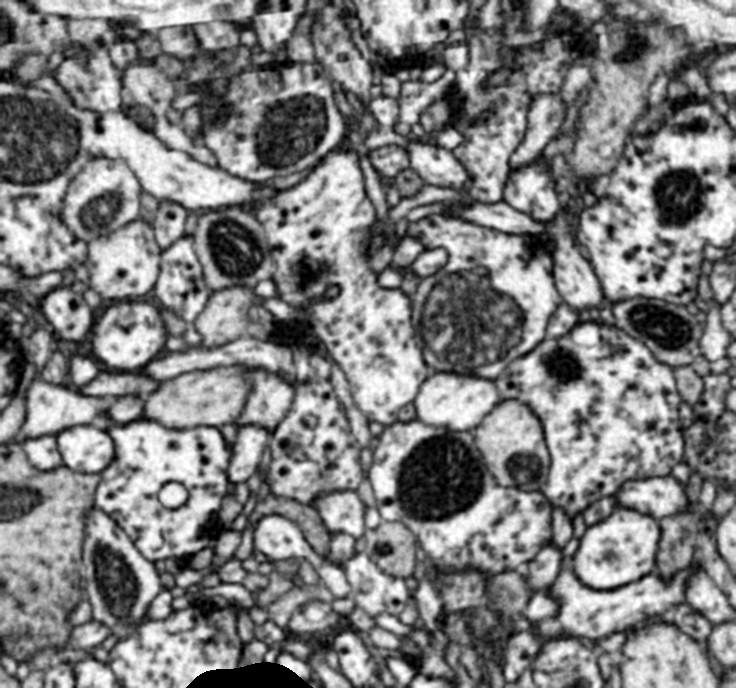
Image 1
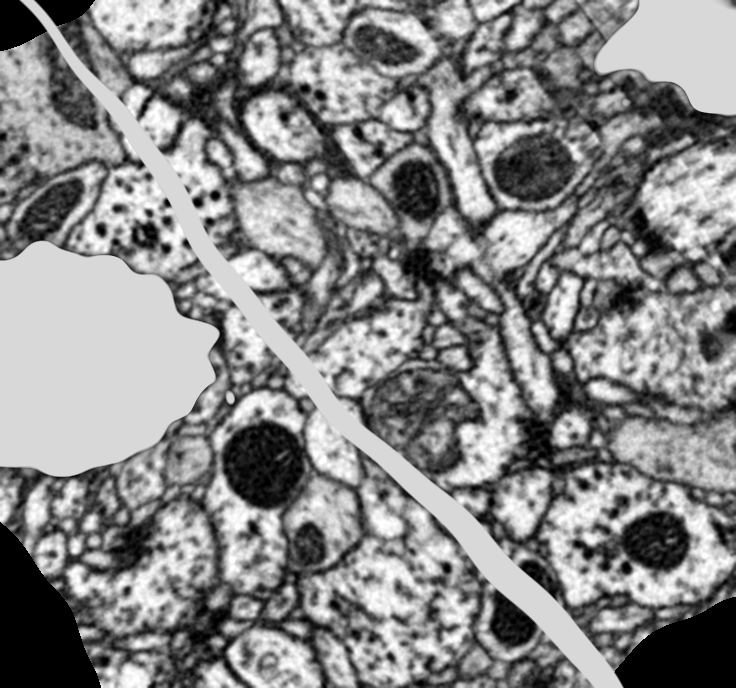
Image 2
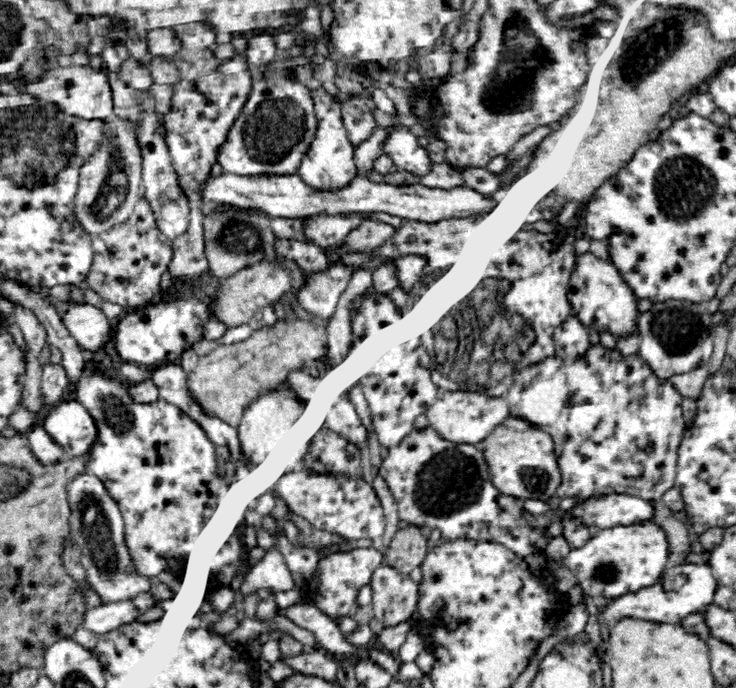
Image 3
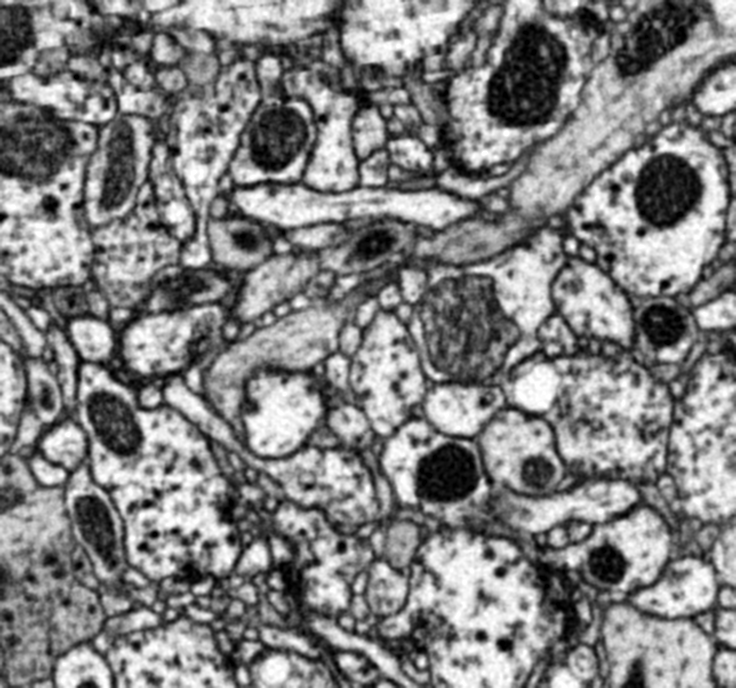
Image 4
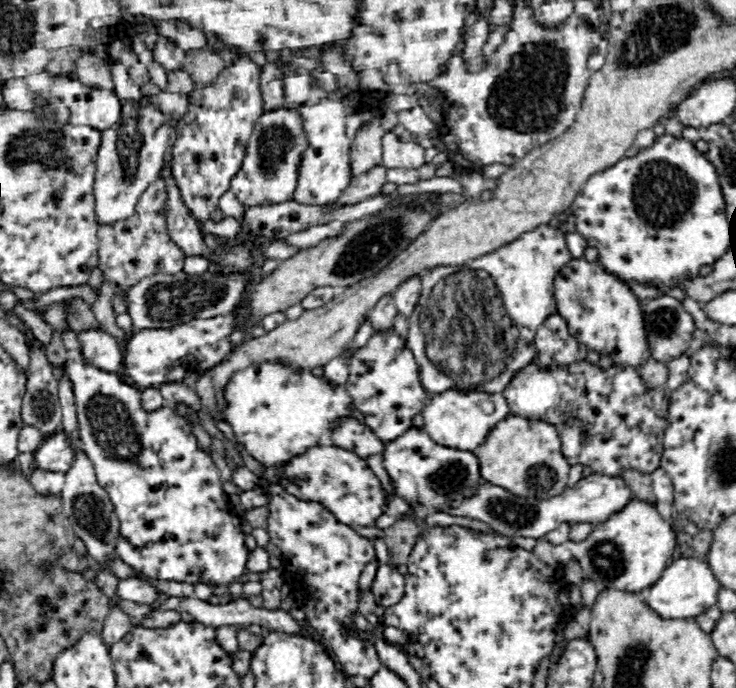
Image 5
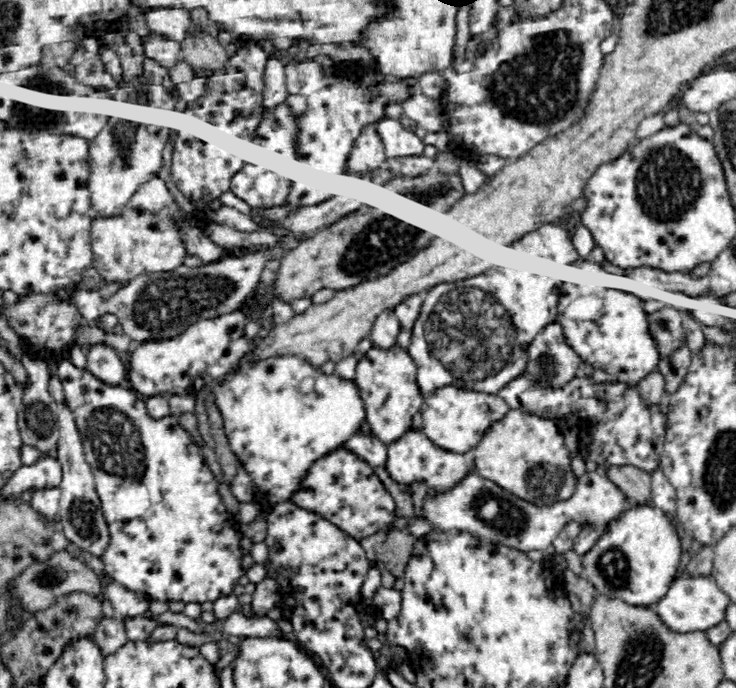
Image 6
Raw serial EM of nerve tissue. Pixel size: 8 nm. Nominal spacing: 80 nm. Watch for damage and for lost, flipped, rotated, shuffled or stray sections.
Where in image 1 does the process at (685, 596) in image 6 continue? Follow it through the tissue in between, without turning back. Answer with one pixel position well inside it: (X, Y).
(591, 614)

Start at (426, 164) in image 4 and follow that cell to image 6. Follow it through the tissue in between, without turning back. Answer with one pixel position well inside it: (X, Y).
(397, 142)

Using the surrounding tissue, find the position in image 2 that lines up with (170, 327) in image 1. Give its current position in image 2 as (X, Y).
(307, 151)

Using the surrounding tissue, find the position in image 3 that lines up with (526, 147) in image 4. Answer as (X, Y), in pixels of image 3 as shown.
(518, 144)

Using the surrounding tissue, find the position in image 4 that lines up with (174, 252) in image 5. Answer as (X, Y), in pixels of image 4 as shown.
(174, 240)

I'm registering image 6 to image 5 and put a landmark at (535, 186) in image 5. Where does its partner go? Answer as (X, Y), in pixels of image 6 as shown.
(539, 179)

